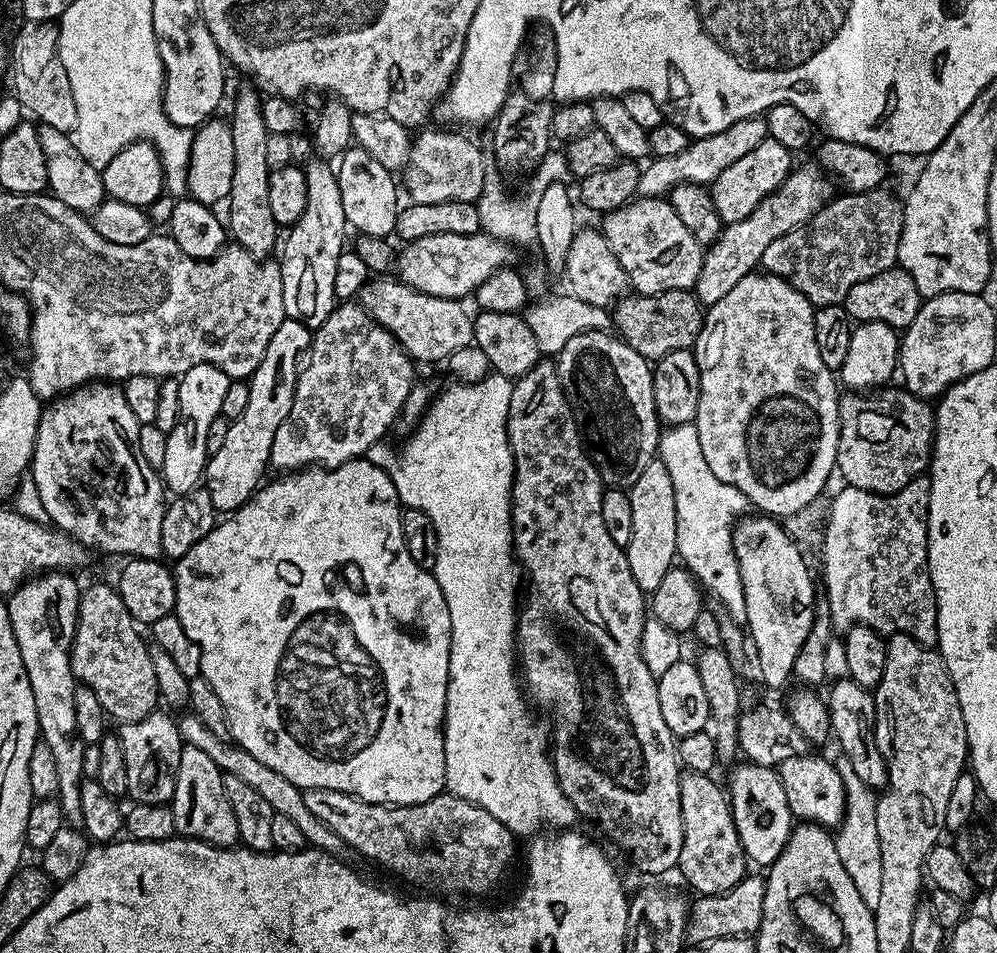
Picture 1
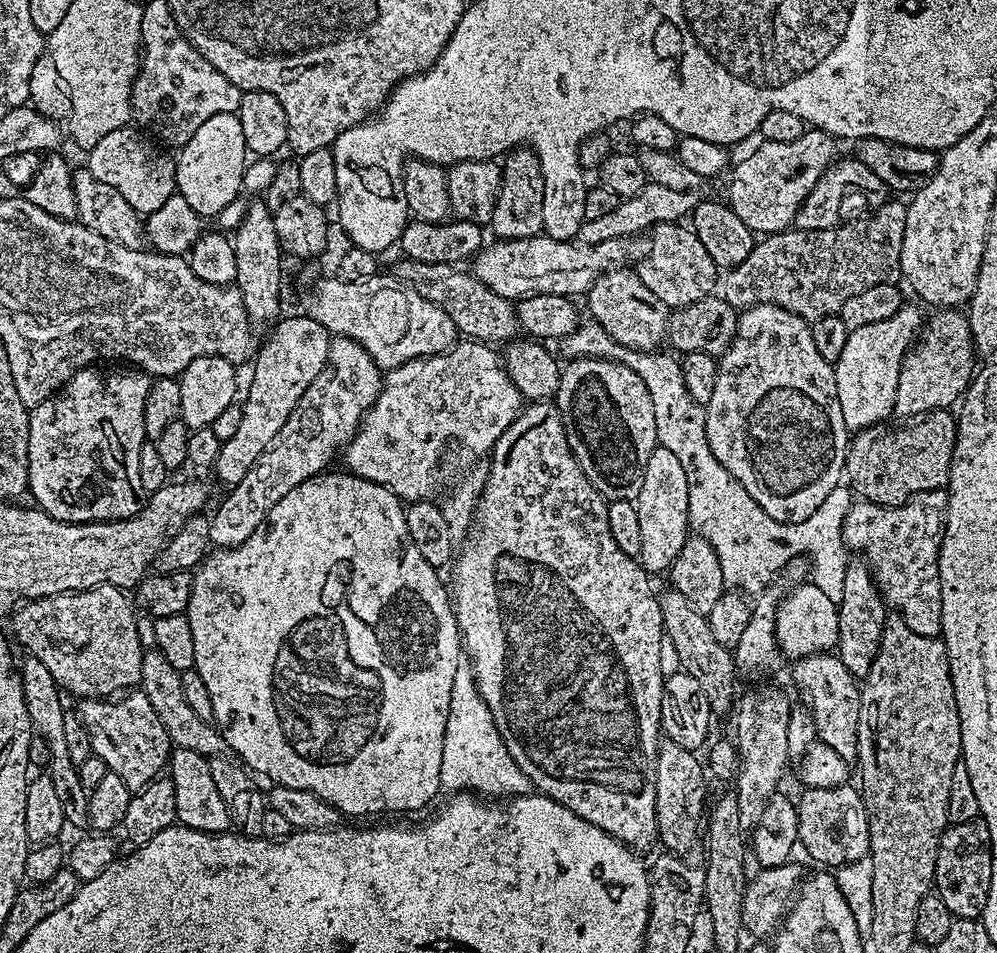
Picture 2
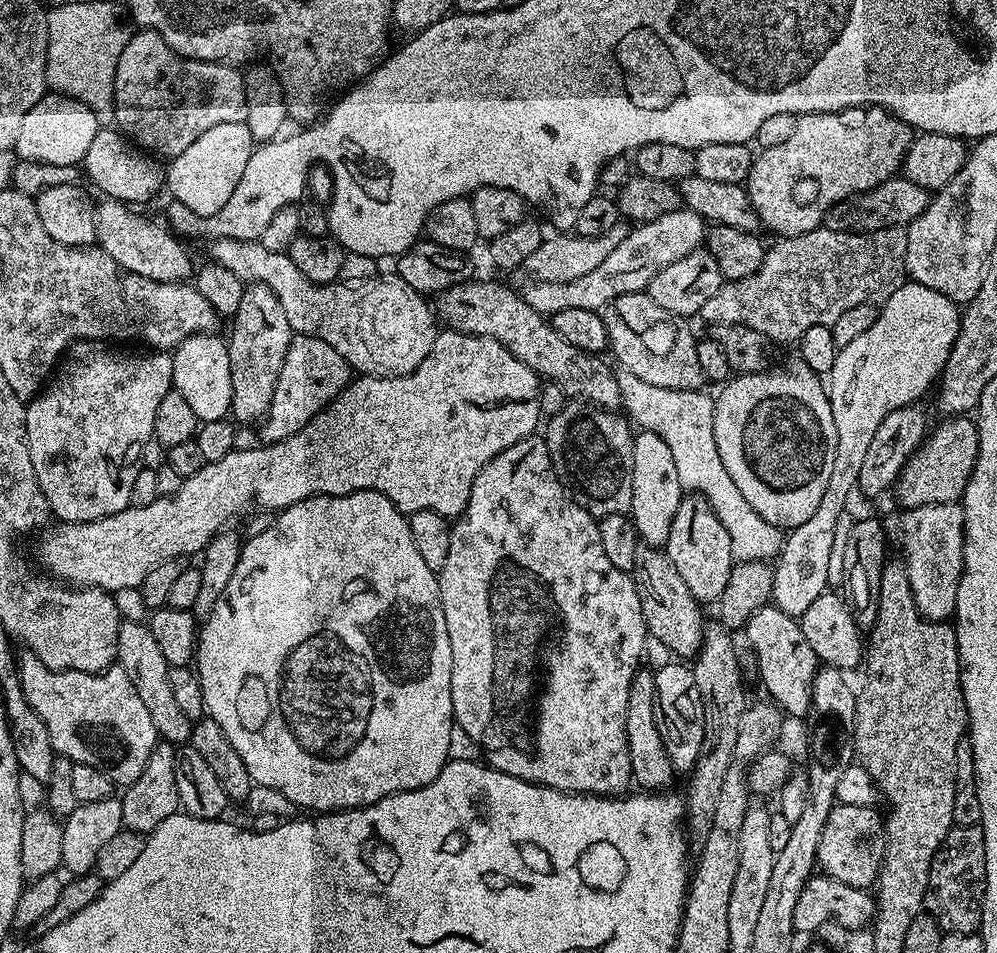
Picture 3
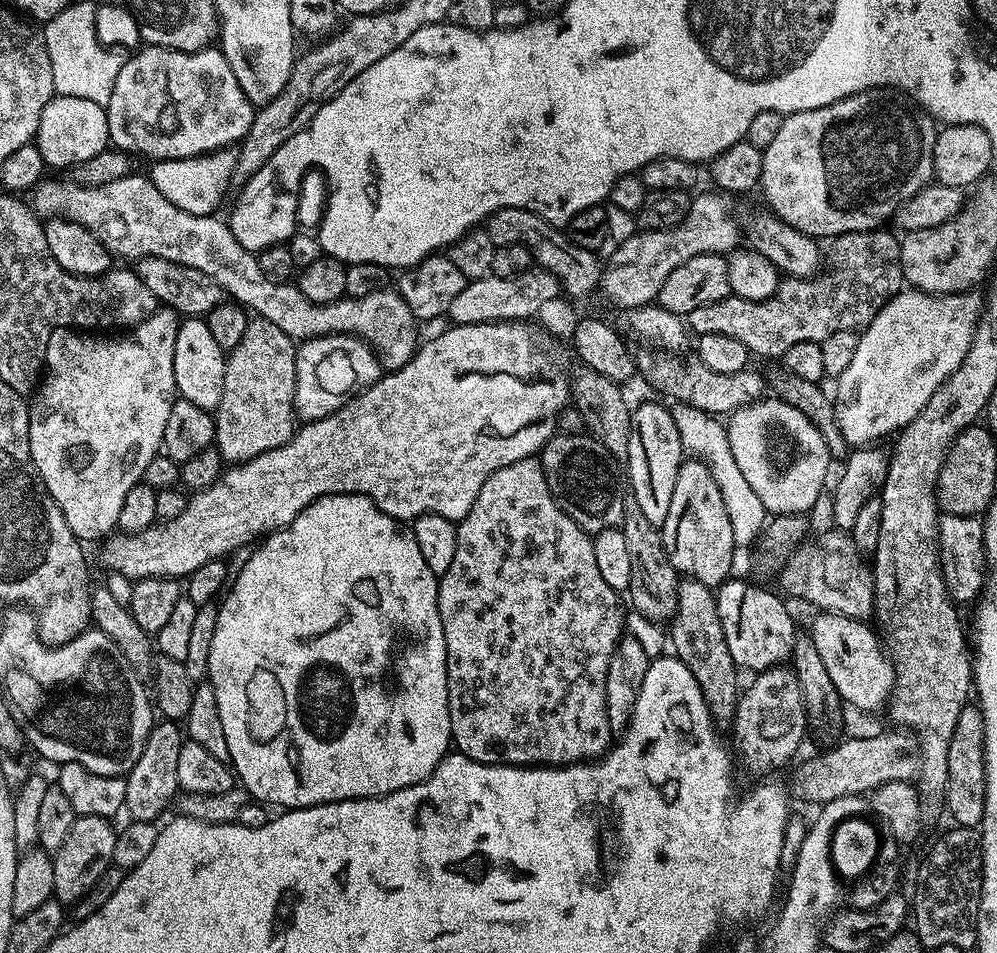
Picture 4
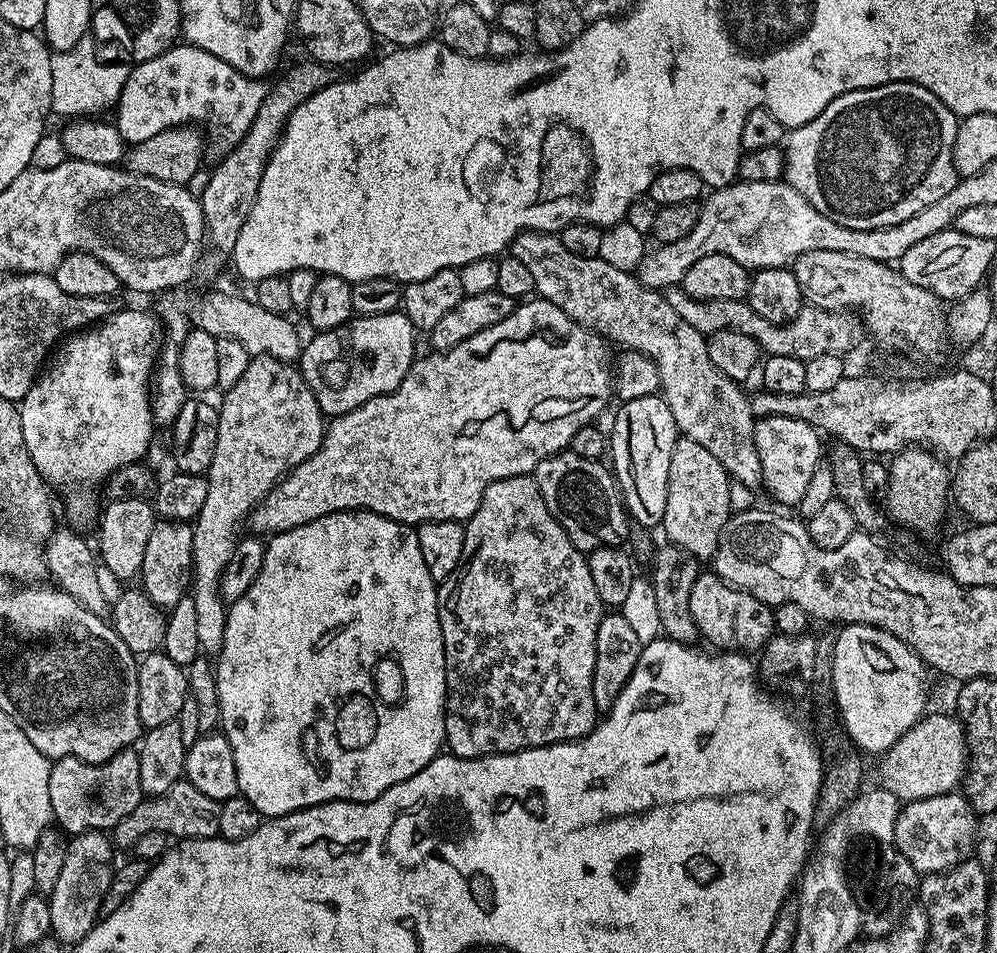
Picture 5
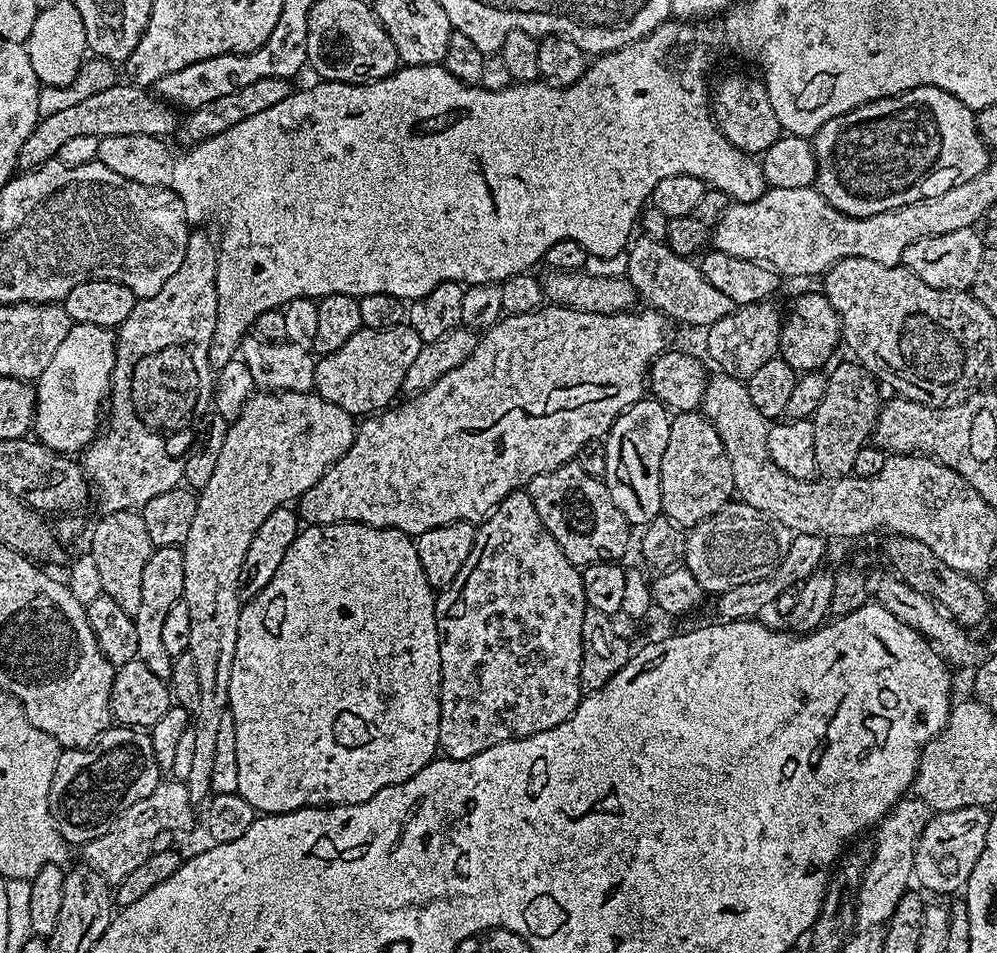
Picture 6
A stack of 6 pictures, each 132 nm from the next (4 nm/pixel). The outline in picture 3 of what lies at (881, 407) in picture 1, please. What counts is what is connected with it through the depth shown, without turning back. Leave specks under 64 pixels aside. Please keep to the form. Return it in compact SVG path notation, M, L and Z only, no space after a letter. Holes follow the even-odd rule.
M971 415L950 416L927 433L914 455L906 461L894 485L901 509L955 504L963 501L964 491L978 458L978 430ZM936 428L936 429L935 429Z

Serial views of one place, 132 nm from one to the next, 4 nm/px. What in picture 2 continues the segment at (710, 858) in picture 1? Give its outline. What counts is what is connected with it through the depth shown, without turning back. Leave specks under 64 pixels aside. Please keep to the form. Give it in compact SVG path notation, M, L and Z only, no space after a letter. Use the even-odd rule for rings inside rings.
M662 742L656 751L656 765L654 766L654 806L656 807L656 835L659 843L665 844L667 851L672 854L688 854L702 836L702 825L706 820L704 808L704 776L706 768L696 757L697 753L691 748L684 748L681 744Z

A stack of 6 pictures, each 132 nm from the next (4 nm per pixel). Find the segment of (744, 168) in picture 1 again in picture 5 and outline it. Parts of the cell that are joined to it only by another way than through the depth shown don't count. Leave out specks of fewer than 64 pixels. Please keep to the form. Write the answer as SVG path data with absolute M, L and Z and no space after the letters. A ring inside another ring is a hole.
M903 80L902 82L879 84L873 88L859 88L853 92L836 96L830 102L830 106L826 106L826 110L822 110L822 114L818 114L818 118L808 120L802 126L793 128L787 133L786 143L783 145L783 179L794 190L798 190L798 194L802 194L802 198L806 198L806 202L810 202L810 206L814 206L814 210L826 214L826 218L830 218L842 226L854 230L874 230L894 226L898 222L906 222L906 218L918 214L918 210L930 206L930 202L938 202L938 198L946 198L946 194L950 194L950 190L954 190L954 186L958 183L958 173L954 166L954 138L957 123L958 118L955 114L939 98L930 94L930 90L926 86L918 86L914 82Z

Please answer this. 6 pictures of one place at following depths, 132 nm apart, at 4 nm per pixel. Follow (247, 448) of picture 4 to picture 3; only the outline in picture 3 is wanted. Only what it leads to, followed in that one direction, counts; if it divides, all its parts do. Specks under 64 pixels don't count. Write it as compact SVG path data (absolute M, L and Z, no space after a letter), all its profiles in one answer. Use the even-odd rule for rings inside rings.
M248 284L245 287L242 302L230 317L230 324L232 337L226 340L232 387L230 416L237 425L255 425L268 415L268 408L274 398L274 386L278 386L278 374L282 370L282 362L294 333L274 290L265 284Z

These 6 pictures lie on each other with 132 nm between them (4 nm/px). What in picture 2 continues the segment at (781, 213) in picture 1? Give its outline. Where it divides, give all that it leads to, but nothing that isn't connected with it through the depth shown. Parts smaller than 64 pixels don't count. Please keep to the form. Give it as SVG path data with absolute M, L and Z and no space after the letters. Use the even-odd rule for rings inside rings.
M840 158L825 170L822 178L818 178L814 190L810 190L806 202L802 202L796 215L795 227L802 230L837 228L840 224L863 217L882 207L889 199L889 188L882 182L882 178L878 178L878 174L874 174L874 170L862 166L858 159Z

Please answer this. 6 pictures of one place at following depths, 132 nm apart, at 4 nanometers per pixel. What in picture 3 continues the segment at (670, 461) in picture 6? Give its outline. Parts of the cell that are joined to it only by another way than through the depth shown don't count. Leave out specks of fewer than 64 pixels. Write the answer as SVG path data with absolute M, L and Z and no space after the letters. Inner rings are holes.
M688 494L681 499L678 514L674 514L674 526L670 526L666 551L670 562L674 562L674 570L678 570L682 582L686 582L686 587L696 600L716 602L722 590L726 590L726 582L730 579L734 563L730 534L726 534L726 526L718 522L710 502L706 502L704 496Z

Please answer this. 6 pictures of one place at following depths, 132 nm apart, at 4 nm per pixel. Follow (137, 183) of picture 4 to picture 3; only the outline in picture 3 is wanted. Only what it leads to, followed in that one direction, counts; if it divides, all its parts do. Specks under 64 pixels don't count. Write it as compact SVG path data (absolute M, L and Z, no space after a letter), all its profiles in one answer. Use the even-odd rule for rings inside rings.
M213 239L211 259L215 263L226 266L241 282L248 284L265 284L274 290L278 302L282 306L286 319L290 322L293 333L297 336L313 336L326 346L334 346L342 358L357 373L365 376L405 376L410 374L430 354L438 335L437 317L430 307L429 301L415 292L402 278L395 274L381 275L379 278L364 280L355 287L344 282L334 284L312 284L294 262L290 262L287 252L266 250L254 240L221 240Z

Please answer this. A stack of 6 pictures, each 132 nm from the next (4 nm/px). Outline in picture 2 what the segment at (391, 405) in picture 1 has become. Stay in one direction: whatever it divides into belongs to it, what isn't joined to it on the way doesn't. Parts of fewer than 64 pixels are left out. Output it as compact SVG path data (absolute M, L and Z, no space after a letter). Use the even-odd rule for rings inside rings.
M332 336L328 346L328 361L318 374L318 378L314 378L314 382L306 390L306 394L302 394L302 398L298 398L298 406L294 410L290 410L290 418L286 418L282 430L278 430L274 434L270 446L266 446L266 450L262 450L258 462L254 462L254 466L250 466L250 470L246 470L246 478L242 478L242 482L231 485L229 492L232 493L221 502L216 517L214 515L211 517L210 545L220 550L236 548L263 525L270 510L274 510L275 504L280 499L286 498L286 494L290 494L290 490L294 490L294 486L306 482L311 476L319 476L321 472L325 471L331 465L328 463L335 456L337 459L348 447L349 442L354 439L360 423L364 421L364 416L370 410L370 406L374 406L380 389L383 387L382 369L376 365L374 358L370 358L370 354L360 345L360 341L351 340L348 336Z

